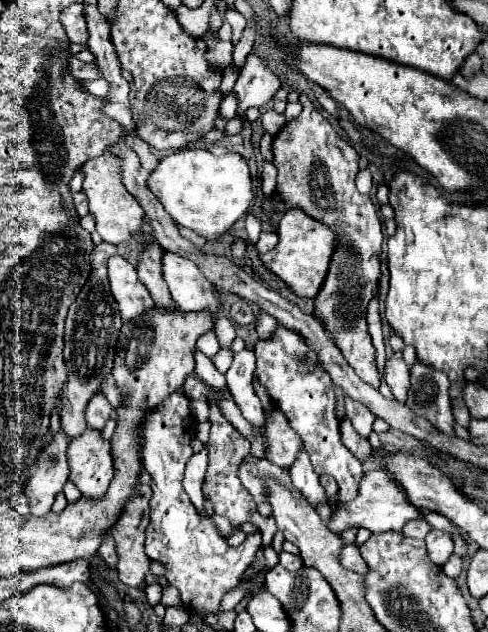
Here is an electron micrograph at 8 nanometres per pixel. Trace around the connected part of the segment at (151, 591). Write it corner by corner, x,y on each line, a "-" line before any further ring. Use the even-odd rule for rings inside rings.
151,582
147,588
145,588
145,594
147,594
147,602
151,604
151,606
155,606
155,604
159,604
161,602
161,584
157,584
157,582

